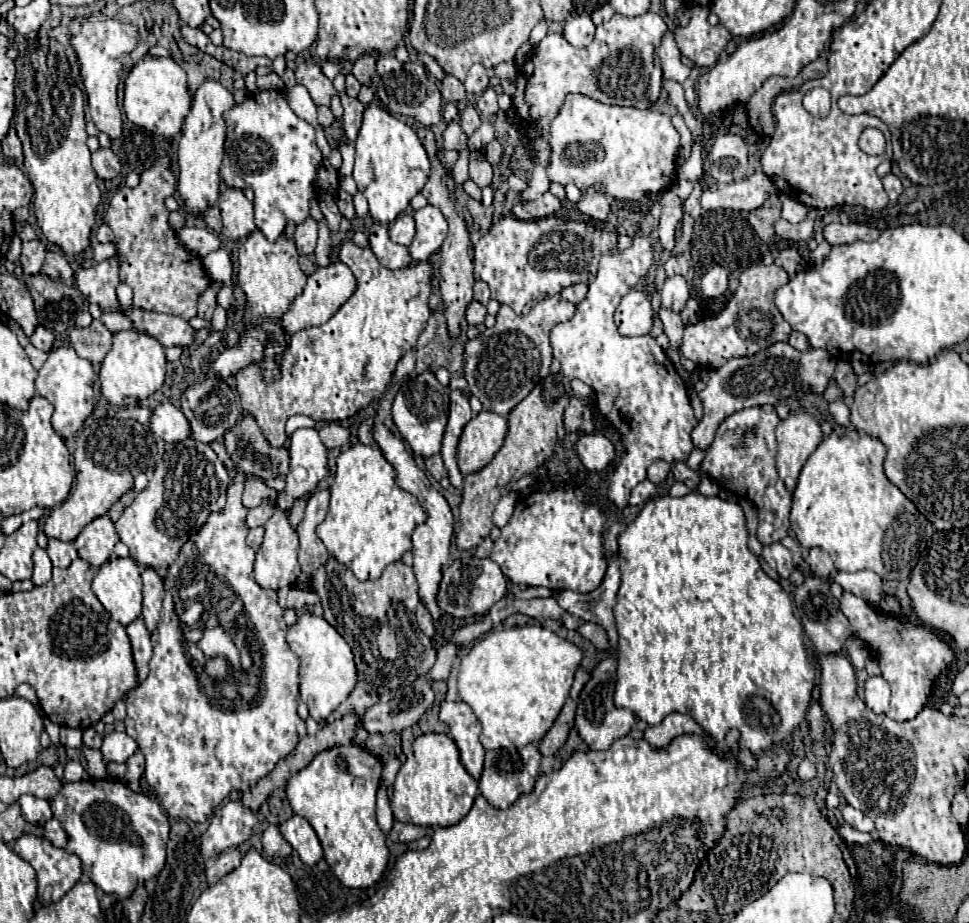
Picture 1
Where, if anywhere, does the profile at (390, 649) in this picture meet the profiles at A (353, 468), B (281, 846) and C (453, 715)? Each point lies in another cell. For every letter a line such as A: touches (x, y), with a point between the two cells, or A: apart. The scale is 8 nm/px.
A: touches (355, 576)
B: apart
C: apart

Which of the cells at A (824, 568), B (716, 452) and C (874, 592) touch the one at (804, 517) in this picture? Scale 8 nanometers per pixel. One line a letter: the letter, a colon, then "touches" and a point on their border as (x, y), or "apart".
A: touches (827, 553)
B: touches (789, 514)
C: touches (863, 569)

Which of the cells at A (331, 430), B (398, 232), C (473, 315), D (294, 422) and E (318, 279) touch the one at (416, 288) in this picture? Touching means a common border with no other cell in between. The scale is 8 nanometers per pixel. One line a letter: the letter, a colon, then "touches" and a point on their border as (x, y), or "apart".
A: touches (330, 422)
B: apart
C: apart
D: touches (295, 415)
E: touches (341, 304)

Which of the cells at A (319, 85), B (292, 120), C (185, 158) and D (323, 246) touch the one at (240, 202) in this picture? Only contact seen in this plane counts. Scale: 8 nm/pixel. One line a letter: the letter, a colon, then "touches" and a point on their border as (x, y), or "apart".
A: apart
B: touches (253, 212)
C: touches (218, 197)
D: apart

